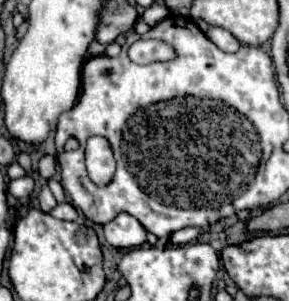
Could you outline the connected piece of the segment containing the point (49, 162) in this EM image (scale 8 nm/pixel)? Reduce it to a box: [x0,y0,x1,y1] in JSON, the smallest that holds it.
[39,155,57,179]

